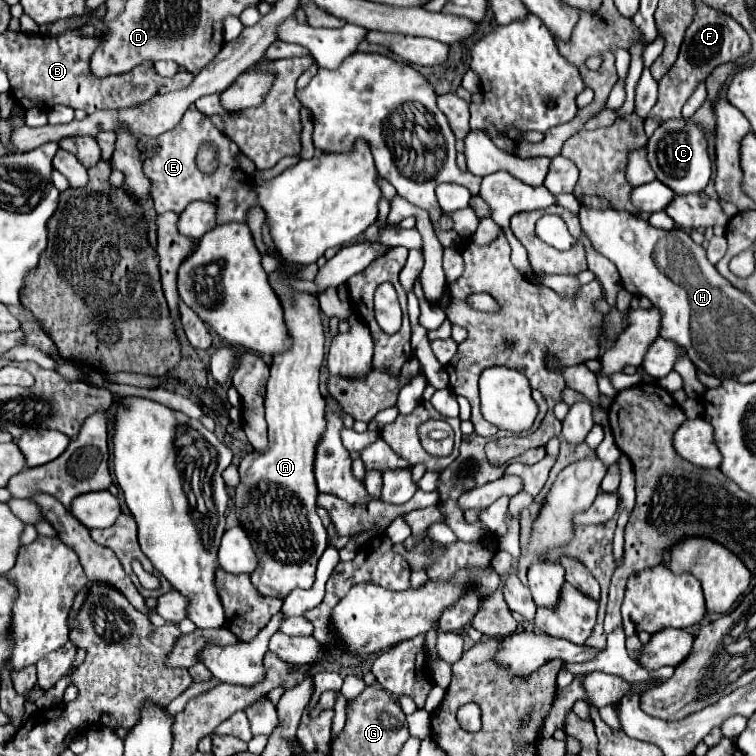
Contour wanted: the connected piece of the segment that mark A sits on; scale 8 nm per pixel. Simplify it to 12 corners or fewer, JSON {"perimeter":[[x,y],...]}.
{"perimeter":[[270,272],[292,346],[272,358],[268,448],[240,462],[236,516],[284,600],[314,584],[318,298]]}

